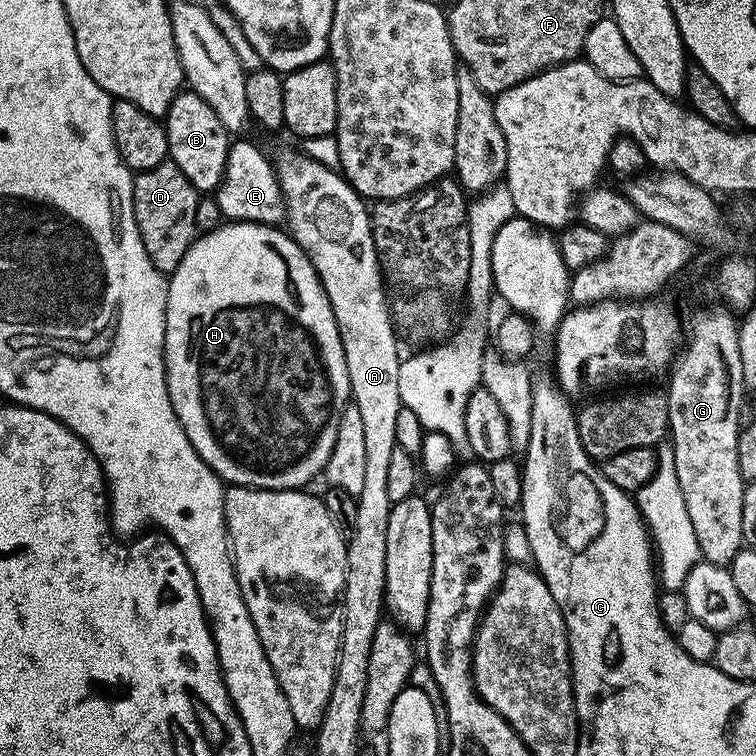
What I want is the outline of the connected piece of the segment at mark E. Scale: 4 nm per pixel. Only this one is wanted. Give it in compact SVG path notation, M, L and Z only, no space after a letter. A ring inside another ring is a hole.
M240 140L238 142L233 141L231 143L231 146L228 150L228 156L227 156L227 162L224 165L224 177L220 182L219 187L217 188L215 192L215 198L216 201L219 204L221 215L228 220L231 221L254 221L257 224L271 224L273 226L279 225L284 219L285 219L285 206L284 206L284 199L282 197L281 188L279 186L279 180L278 180L278 174L277 169L275 168L275 165L273 164L273 161L271 162L266 158L265 154L252 142L248 142L246 140Z

